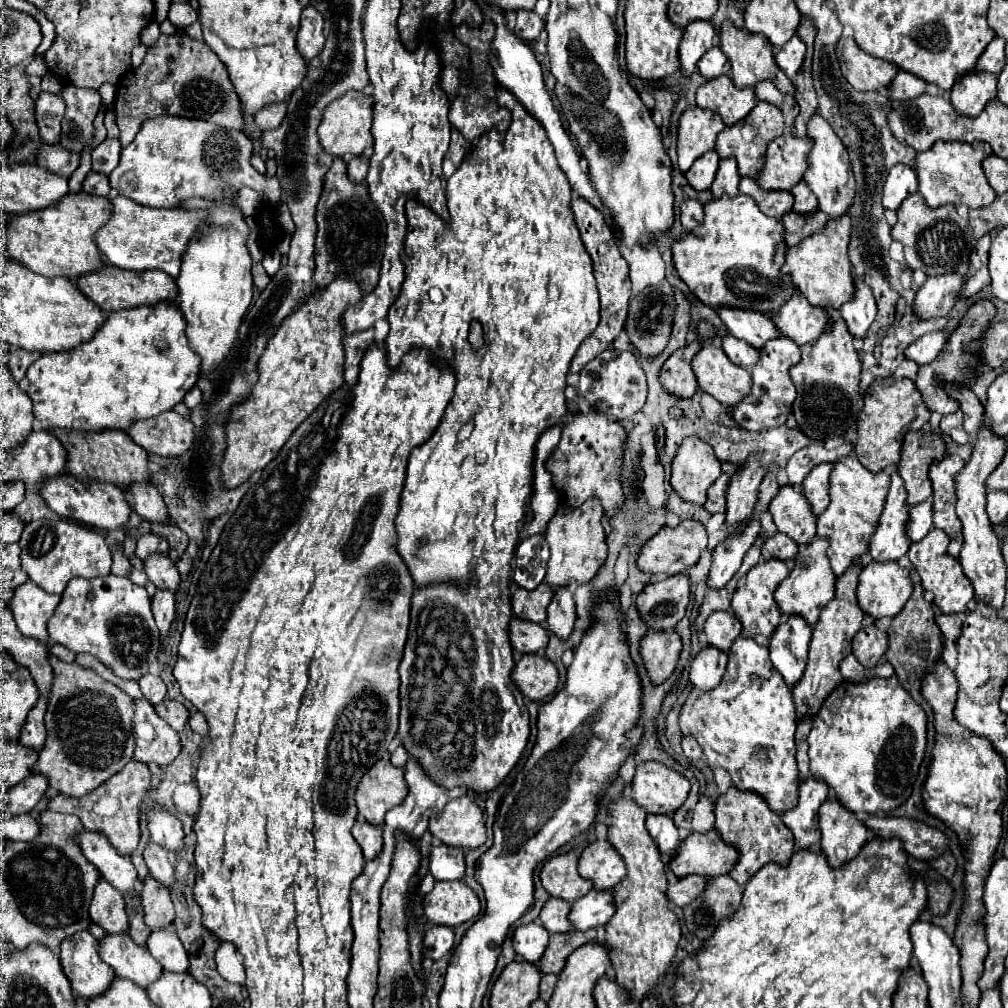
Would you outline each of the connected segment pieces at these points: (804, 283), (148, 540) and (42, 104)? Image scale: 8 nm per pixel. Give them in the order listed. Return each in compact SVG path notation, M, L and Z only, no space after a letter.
M843 214L837 220L829 220L823 232L817 232L809 238L805 238L801 244L789 248L787 252L787 264L781 268L785 274L789 274L799 288L799 292L813 304L813 306L833 306L839 310L841 304L849 302L853 298L855 290L855 278L853 278L853 266L849 262L849 238L851 238L851 218Z
M145 534L137 540L135 554L137 554L137 558L145 560L145 558L149 558L149 554L165 554L167 556L167 550L169 550L169 544L163 538L159 538L155 534Z
M41 92L35 104L35 118L39 126L41 140L45 144L57 144L61 134L61 120L65 114L65 102L59 94Z

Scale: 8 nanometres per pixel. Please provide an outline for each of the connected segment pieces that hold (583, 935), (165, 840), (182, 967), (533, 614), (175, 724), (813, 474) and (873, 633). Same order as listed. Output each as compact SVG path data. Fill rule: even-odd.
M591 928L587 932L567 932L567 934L551 934L549 946L541 958L541 972L543 974L559 974L573 950L579 946L597 940L597 932Z
M161 808L149 810L149 832L151 842L169 850L171 858L177 850L181 850L181 842L185 842L185 832L181 828L179 818Z
M153 930L147 940L147 950L165 972L185 974L189 970L189 956L173 930Z
M539 584L535 590L525 590L519 588L513 598L513 612L521 620L531 620L531 622L543 622L547 618L547 606L553 598L553 588L549 584Z
M165 700L161 704L155 706L155 712L177 732L183 732L187 720L189 720L189 712L187 708L181 704L181 702L171 702L171 700Z
M823 462L823 464L817 464L803 480L803 494L811 502L811 508L817 516L823 514L825 506L829 506L829 474L831 472L833 472L833 464Z
M873 624L863 626L853 638L853 654L865 668L877 666L883 660L887 648L889 648L887 632L879 630Z

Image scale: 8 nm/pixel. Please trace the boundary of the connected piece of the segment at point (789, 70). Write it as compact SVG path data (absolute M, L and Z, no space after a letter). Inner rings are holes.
M797 34L779 50L775 52L775 62L777 66L789 76L793 78L797 74L797 70L801 68L805 58L805 44L801 42L801 38L797 38Z

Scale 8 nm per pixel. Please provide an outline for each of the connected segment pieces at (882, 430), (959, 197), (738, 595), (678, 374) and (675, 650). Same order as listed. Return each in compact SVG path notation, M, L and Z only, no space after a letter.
M893 376L879 378L871 384L869 394L865 396L865 406L859 412L859 426L857 426L857 440L855 440L855 454L859 462L875 472L881 472L889 466L895 466L901 460L901 440L905 432L919 430L929 422L929 408L921 398L915 382L909 378L897 380Z
M935 142L933 148L927 152L917 154L917 180L919 180L919 194L925 198L929 208L939 208L943 204L965 204L969 208L989 206L997 194L989 186L983 170L983 160L993 154L993 148L985 142Z
M767 560L767 562L759 562L755 568L751 568L745 576L745 584L737 588L737 592L733 594L731 600L731 608L735 612L735 616L741 620L743 628L751 634L763 634L763 636L771 636L773 630L777 628L777 624L781 622L781 610L777 610L777 602L773 602L773 592L777 590L779 582L785 580L789 576L789 568L785 566L785 562L781 560Z
M693 340L685 348L675 350L661 368L663 386L677 398L691 398L697 390L697 378L693 374L691 360L699 350L701 350L701 344Z
M649 630L643 636L641 656L649 670L653 684L661 684L673 674L673 670L679 662L681 650L683 650L683 642L675 630L671 630L671 632Z

